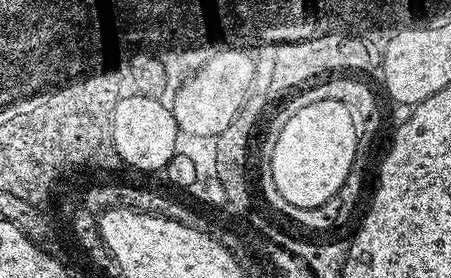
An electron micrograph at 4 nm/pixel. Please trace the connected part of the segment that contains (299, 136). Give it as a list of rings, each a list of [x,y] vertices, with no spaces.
[[[316,102],[299,110],[275,135],[272,170],[275,185],[287,202],[312,208],[334,198],[355,158],[356,135],[350,110],[342,102]]]

